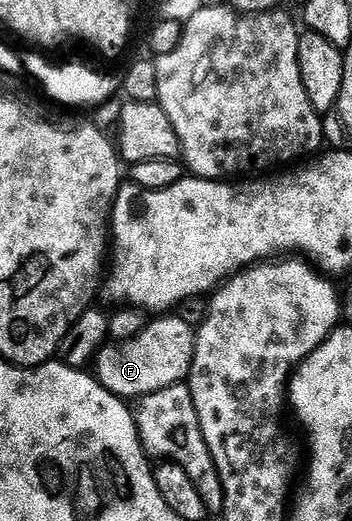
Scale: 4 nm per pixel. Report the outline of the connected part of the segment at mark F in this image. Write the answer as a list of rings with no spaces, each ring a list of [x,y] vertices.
[[[164,314],[145,323],[143,330],[125,344],[100,349],[94,361],[94,375],[100,385],[121,398],[149,396],[187,381],[192,371],[197,329],[180,320],[179,315]]]

